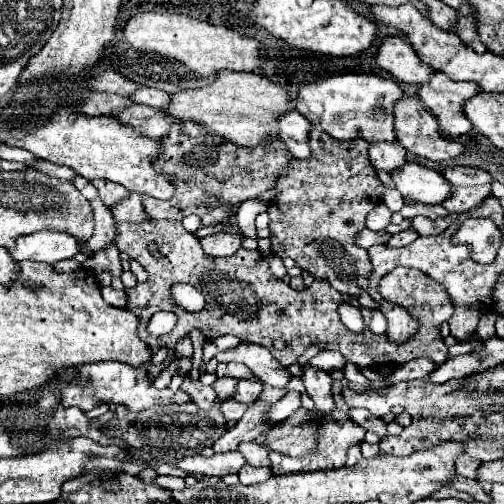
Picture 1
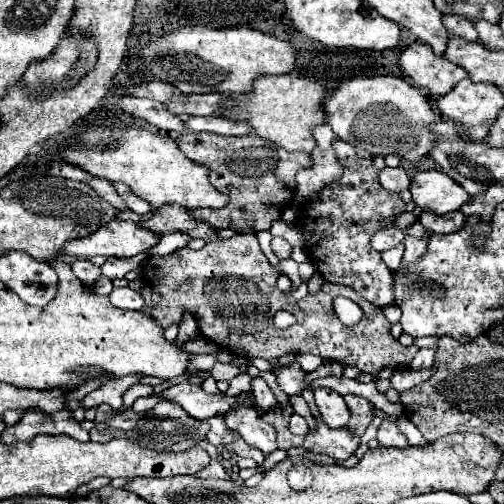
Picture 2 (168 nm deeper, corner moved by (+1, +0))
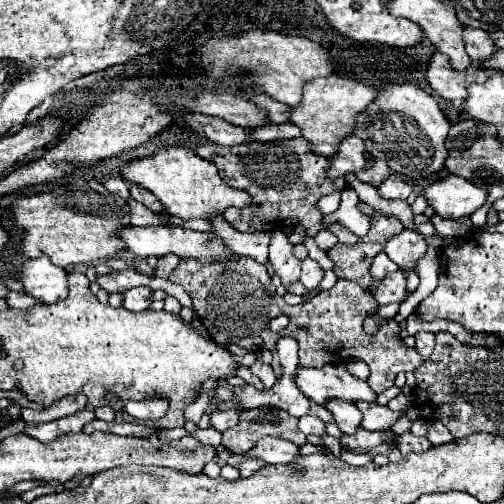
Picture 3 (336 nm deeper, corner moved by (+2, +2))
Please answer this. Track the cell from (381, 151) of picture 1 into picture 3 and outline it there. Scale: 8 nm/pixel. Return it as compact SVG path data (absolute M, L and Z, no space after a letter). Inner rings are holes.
M392 174L380 188L378 188L380 196L386 200L406 200L412 192L412 186L404 180L400 180L396 174Z

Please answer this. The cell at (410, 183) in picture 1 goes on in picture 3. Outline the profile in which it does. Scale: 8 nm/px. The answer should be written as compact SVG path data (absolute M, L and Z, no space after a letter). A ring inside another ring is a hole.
M448 176L424 190L426 200L442 218L462 218L476 212L488 198L486 190L460 176Z

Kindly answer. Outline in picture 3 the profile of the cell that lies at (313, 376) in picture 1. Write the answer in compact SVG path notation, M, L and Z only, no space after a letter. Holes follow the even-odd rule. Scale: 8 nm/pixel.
M328 400L326 408L334 414L334 420L342 434L356 434L362 422L362 414L354 404L342 402L342 400Z

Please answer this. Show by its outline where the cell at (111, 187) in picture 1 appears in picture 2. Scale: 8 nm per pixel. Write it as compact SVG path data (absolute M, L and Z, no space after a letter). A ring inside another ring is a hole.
M117 182L117 184L113 184L115 186L115 190L119 192L119 196L123 198L123 202L127 204L127 208L129 210L133 210L133 212L137 212L137 214L145 214L149 208L151 208L151 204L149 202L145 202L145 200L141 200L141 198L137 198L125 184L121 184L121 182Z

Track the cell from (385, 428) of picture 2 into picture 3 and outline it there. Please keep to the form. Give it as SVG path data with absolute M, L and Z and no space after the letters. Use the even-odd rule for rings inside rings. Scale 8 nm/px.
M404 432L398 436L398 450L402 454L408 454L408 452L420 452L420 450L428 450L432 448L432 442L428 438L420 438L420 436L414 436L412 432Z

